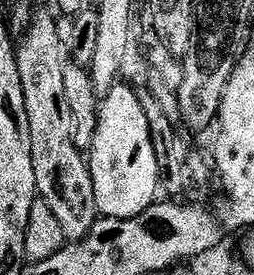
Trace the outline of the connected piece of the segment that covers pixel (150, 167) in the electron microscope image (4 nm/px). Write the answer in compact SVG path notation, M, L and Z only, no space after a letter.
M115 83L97 106L98 122L88 150L88 164L99 214L102 217L132 219L159 200L160 190L148 115L144 115L137 92L122 84Z

